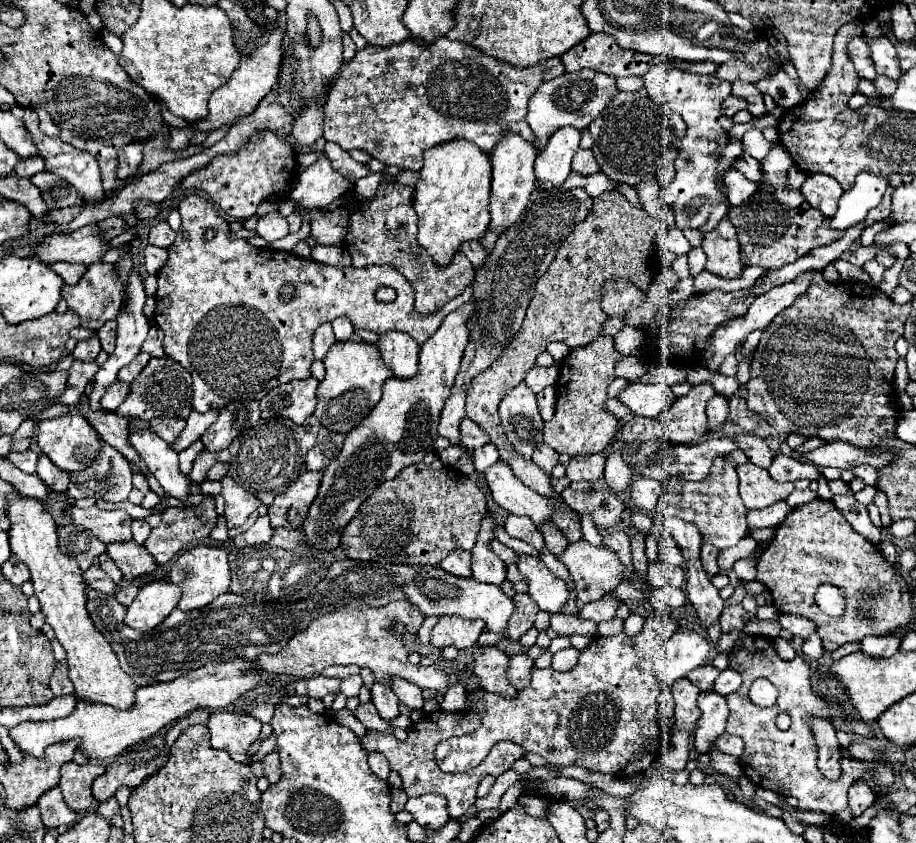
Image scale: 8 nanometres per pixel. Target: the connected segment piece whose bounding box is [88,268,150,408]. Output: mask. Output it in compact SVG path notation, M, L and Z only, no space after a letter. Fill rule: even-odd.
M134 268L130 270L130 276L128 276L126 296L128 296L128 298L126 298L126 304L120 308L118 318L116 318L116 322L118 322L118 340L116 340L116 350L114 350L114 352L110 354L110 358L100 366L98 374L94 376L94 390L92 390L92 394L88 396L88 398L90 398L90 402L92 402L92 406L96 406L96 408L100 408L100 394L104 394L104 390L106 390L110 384L114 384L114 382L116 382L116 374L118 374L118 370L120 370L122 366L130 364L130 362L136 358L136 354L140 352L140 346L142 346L142 342L146 340L148 330L150 330L150 322L148 322L148 318L146 318L146 316L144 316L144 312L142 312L144 302L146 302L144 284L142 284L140 274L138 274Z

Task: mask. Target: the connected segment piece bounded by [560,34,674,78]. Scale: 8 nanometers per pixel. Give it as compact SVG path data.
M590 34L578 46L568 50L560 60L562 60L566 72L578 72L584 68L592 68L592 70L604 72L612 78L620 78L620 76L644 76L650 70L650 66L666 62L666 60L674 60L674 58L666 56L666 54L650 56L650 54L636 54L632 50L620 50L620 46L616 46L616 42L612 42L612 38L608 38L608 34Z

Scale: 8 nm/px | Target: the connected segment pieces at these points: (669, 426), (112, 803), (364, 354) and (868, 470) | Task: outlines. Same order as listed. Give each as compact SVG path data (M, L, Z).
M710 384L692 386L688 396L676 398L664 414L660 414L660 424L666 432L668 442L682 446L696 446L710 432L706 420L706 402L716 390Z
M116 798L106 800L104 804L98 806L98 814L102 814L104 818L110 818L114 826L122 826L122 818L120 818L120 806L116 802Z
M364 340L334 342L324 358L326 378L318 386L318 406L314 416L320 424L332 432L348 434L382 398L382 384L392 376L392 370L384 364L376 344Z
M858 466L858 468L854 468L852 472L854 472L858 478L862 478L868 486L872 486L872 488L878 486L878 472L876 472L872 466Z

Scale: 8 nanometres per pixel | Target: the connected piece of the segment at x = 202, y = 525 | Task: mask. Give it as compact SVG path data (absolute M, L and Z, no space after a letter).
M206 496L204 502L197 506L191 507L170 507L163 514L163 519L159 526L151 530L150 535L144 542L146 550L154 556L156 564L166 564L174 554L178 554L188 544L210 536L214 524L216 524L216 504L212 496Z

